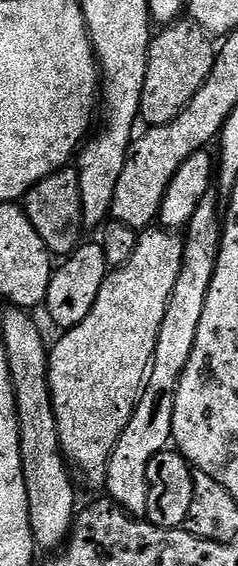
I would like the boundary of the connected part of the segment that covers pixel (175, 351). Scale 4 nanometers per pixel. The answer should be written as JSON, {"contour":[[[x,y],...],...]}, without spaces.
{"contour":[[[211,190],[200,198],[200,206],[188,218],[182,245],[184,258],[180,262],[180,274],[176,274],[176,286],[172,286],[172,294],[168,298],[168,310],[164,310],[164,322],[160,322],[160,334],[156,338],[156,350],[150,359],[150,370],[146,373],[146,383],[142,395],[138,397],[138,405],[134,408],[132,418],[128,418],[128,426],[124,426],[124,434],[120,434],[120,442],[112,450],[112,458],[108,462],[104,492],[122,511],[130,516],[145,517],[148,506],[148,462],[156,458],[156,454],[167,451],[174,431],[172,430],[172,414],[176,406],[176,390],[184,370],[188,366],[188,358],[192,358],[192,346],[196,346],[196,330],[200,330],[200,318],[204,315],[204,302],[208,302],[208,286],[212,286],[212,274],[216,274],[216,262],[222,245],[222,229],[220,227],[220,208],[218,212],[217,191]]]}

